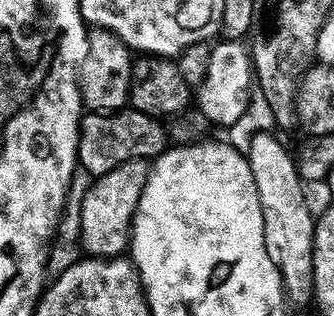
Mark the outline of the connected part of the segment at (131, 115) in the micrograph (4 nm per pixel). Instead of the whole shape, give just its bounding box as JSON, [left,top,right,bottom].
[77,109,167,177]

